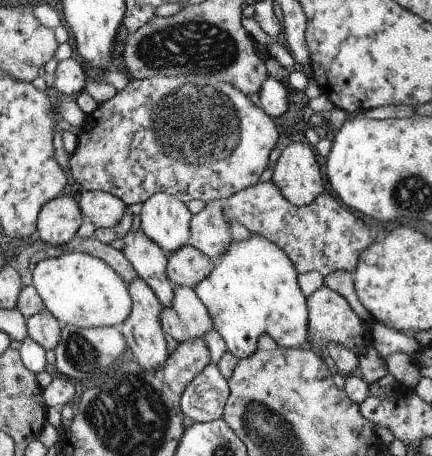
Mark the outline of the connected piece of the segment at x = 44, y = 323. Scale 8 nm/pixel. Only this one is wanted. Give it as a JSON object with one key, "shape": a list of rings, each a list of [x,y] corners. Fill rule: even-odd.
{"shape":[[[46,307],[26,320],[28,336],[34,338],[45,351],[58,345],[61,338],[60,323]]]}

